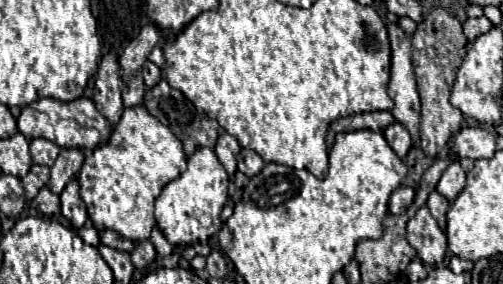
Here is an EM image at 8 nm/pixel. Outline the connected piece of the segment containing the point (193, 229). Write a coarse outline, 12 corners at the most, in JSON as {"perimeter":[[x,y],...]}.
{"perimeter":[[200,147],[156,197],[156,225],[174,245],[220,231],[228,173]]}

